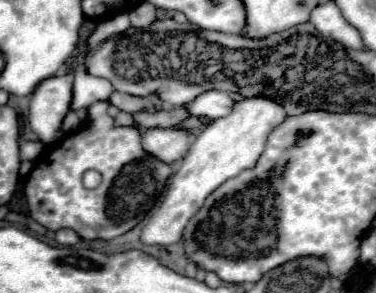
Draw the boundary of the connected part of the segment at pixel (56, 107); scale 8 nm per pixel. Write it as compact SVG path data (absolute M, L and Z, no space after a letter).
M60 75L44 79L30 99L30 127L44 145L54 143L54 137L68 113L72 99L74 75Z

